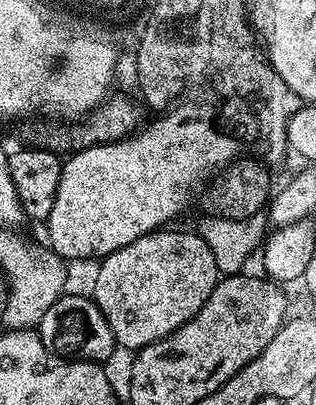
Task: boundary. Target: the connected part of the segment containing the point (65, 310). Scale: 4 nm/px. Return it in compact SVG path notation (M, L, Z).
M71 292L61 294L54 304L50 304L50 308L46 308L46 316L42 316L38 333L44 347L57 358L104 364L118 350L116 338L110 332L110 324L96 307L95 301Z

